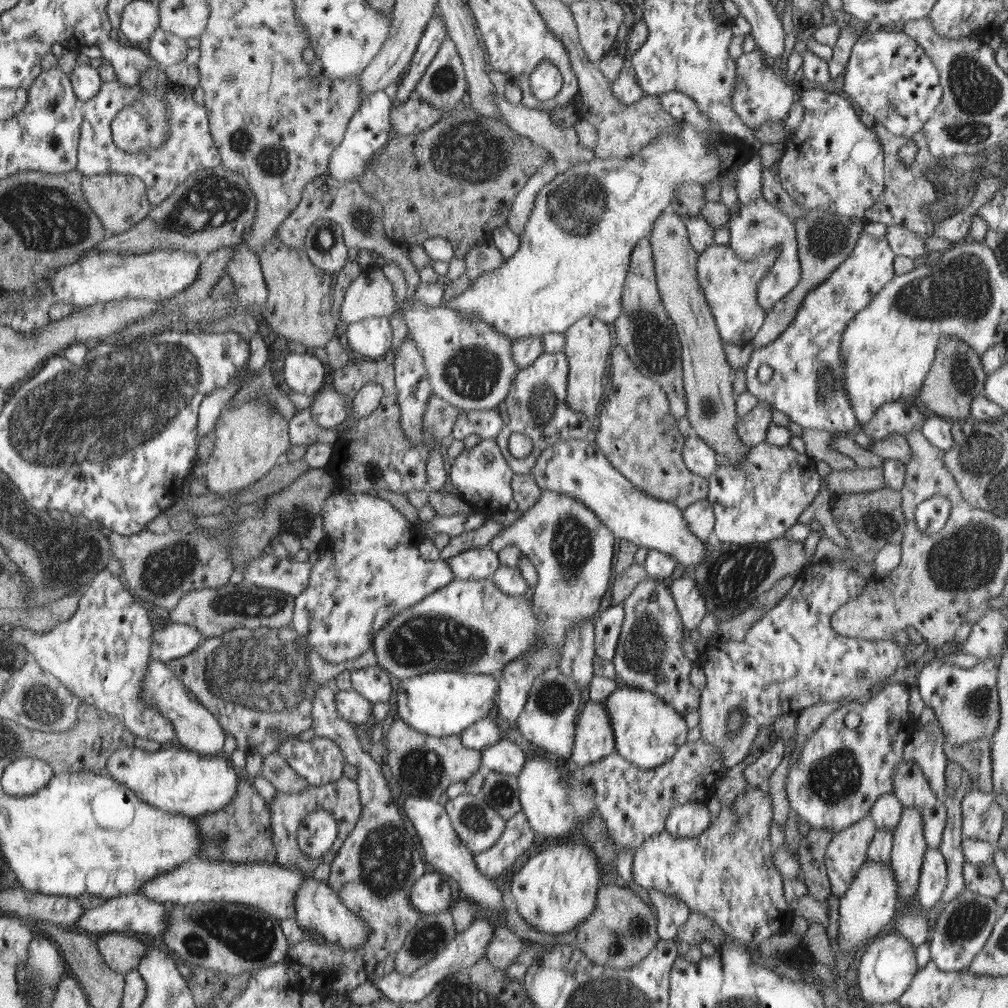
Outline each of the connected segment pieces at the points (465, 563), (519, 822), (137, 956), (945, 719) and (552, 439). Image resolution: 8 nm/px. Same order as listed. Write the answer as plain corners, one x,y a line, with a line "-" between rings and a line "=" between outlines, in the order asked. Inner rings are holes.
490,544
458,554
446,562
454,572
454,578
461,580
490,578
500,566
498,554
490,549
=
523,811
517,812
506,821
504,833
494,846
474,854
477,869
484,876
499,880
504,872
512,868
518,858
525,856
534,842
534,833
=
118,932
106,934
105,937
98,939
97,947
105,962
123,975
139,965
148,948
141,941
134,940
130,934
=
932,660
920,672
917,692
924,706
933,708
939,720
945,739
950,746
960,746
977,738
993,738
1000,720
999,696
997,690
998,663
980,660
974,667
964,668
954,664
=
566,352
544,353
530,366
520,369
511,382
509,393
506,395
504,405
507,408
510,420
497,436
497,443
502,456
510,465
514,473
528,474
539,457
542,450
546,450
560,440
571,438
588,438
593,436
591,422
580,413
575,413
567,405
567,382
569,364
-
513,432
520,432
532,439
532,452
526,458
514,458
508,454
506,440

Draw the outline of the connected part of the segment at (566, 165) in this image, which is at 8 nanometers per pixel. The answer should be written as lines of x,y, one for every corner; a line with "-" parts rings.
494,93
494,104
498,108
498,112
503,116
503,120
509,128
522,137
526,137
532,142
535,142
540,148
546,149
555,158
555,165
558,172
566,172
580,164
581,162
589,162
595,158
595,152
592,149
585,150
580,145
576,129
574,125
571,128
561,129
552,121
552,112
538,111
535,109
528,109
522,105
522,102
511,101
506,94

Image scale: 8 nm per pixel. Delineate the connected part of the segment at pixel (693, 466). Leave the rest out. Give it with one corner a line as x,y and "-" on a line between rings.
693,434
685,438
682,456
688,470
706,479
714,474
717,469
718,462
716,461
714,449
706,444
706,440

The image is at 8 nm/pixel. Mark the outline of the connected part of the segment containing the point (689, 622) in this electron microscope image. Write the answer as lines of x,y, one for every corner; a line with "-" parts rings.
691,576
677,578
669,590
680,614
683,627
686,630
697,628
703,618
708,616
706,615
708,609
706,609
702,593
698,591
693,578

